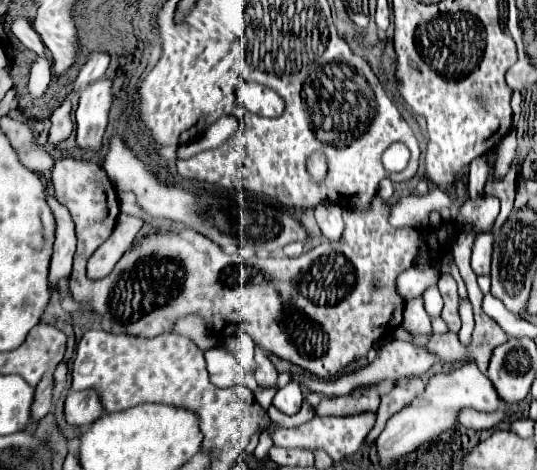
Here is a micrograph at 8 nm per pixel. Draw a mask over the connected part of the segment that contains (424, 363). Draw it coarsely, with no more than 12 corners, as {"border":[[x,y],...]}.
{"border":[[393,341],[372,363],[335,380],[291,373],[311,392],[333,397],[431,369],[435,355]]}

